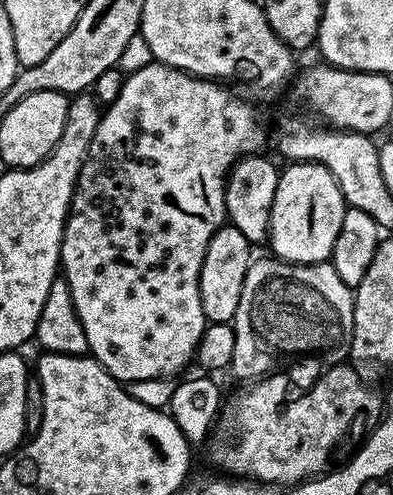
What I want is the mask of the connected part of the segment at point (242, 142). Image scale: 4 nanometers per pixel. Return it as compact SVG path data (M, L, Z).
M156 61L138 71L127 73L120 88L120 96L116 96L116 100L101 111L96 136L92 136L90 150L78 173L62 237L60 274L72 292L72 304L76 308L76 316L80 316L80 324L84 324L84 336L88 336L90 354L123 384L154 382L157 378L170 378L178 373L181 375L181 370L189 362L195 361L202 333L207 328L204 308L200 304L200 268L204 264L204 252L208 252L212 236L227 221L226 179L239 158L257 155L265 151L262 149L266 146L257 112L226 86L229 85L218 80L198 78L195 74L185 74L183 70Z

